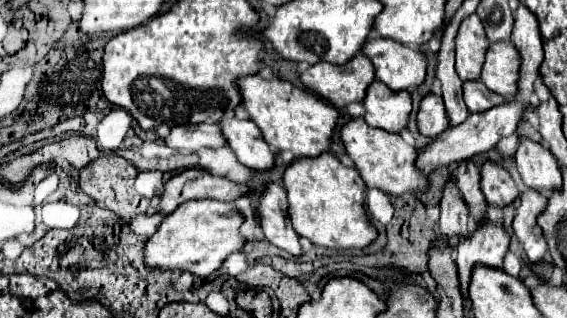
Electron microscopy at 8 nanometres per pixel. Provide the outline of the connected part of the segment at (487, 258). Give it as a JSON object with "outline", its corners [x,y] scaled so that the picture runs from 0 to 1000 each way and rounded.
{"outline":[[[861,682],[850,695],[850,708],[840,701],[840,720],[815,758],[815,770],[804,770],[804,840],[811,871],[815,928],[822,940],[822,903],[829,884],[829,852],[836,833],[861,833],[861,840],[885,840],[885,814],[896,789],[899,745],[885,708],[868,701]]]}

